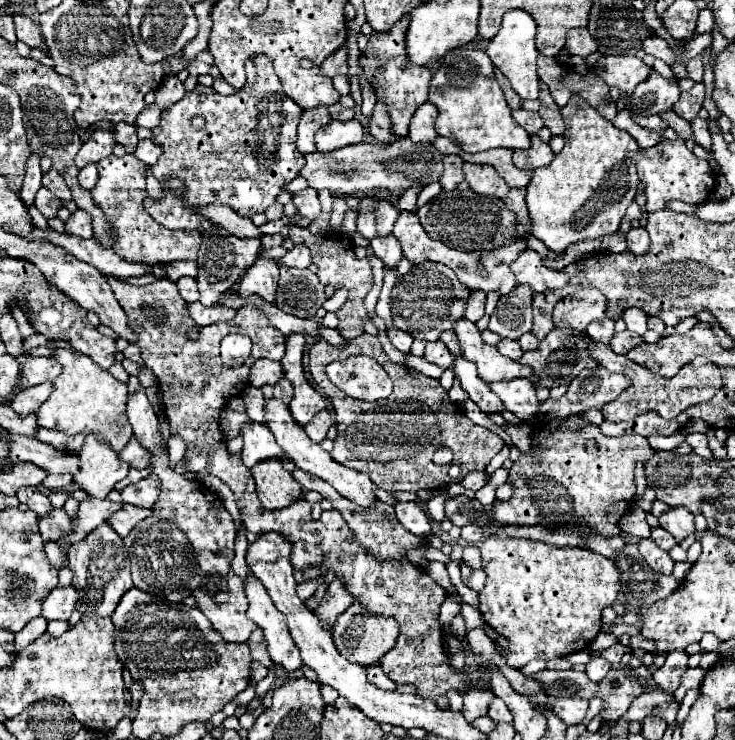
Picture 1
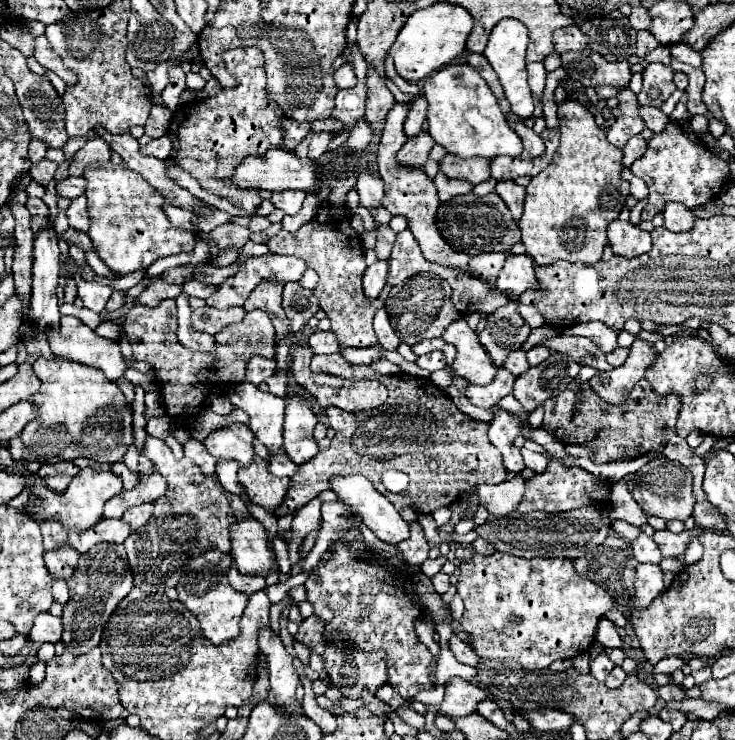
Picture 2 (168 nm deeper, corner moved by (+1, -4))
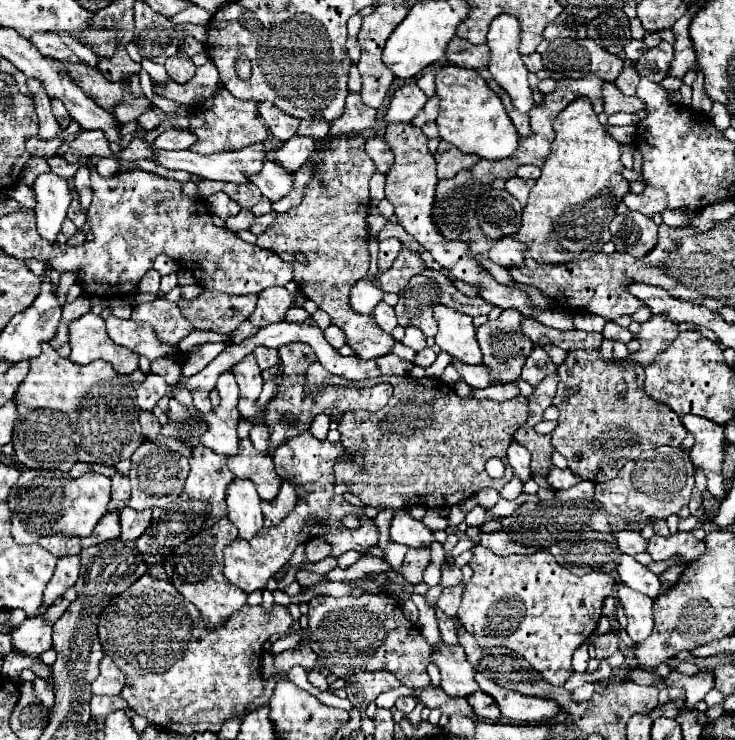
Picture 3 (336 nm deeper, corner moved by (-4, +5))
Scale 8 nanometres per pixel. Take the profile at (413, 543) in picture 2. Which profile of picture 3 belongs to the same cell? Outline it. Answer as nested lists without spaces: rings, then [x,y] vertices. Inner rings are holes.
[[[429,546],[409,548],[409,550],[407,550],[407,556],[405,556],[405,560],[403,560],[401,574],[405,576],[407,582],[417,584],[417,582],[421,582],[423,570],[425,570],[425,566],[429,564],[429,560],[431,560],[431,548],[429,548]]]

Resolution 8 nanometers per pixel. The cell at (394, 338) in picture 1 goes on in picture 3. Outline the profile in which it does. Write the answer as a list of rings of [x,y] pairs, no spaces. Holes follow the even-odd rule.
[[[379,302],[377,308],[375,308],[375,312],[373,312],[373,316],[375,316],[375,322],[377,322],[387,334],[391,334],[391,332],[395,330],[395,326],[397,326],[397,316],[395,316],[395,312],[393,312],[393,308],[391,308],[389,304]]]

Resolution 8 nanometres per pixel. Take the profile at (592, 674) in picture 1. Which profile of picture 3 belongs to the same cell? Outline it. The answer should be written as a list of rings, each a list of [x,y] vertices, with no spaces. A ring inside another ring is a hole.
[[[609,632],[599,636],[599,640],[595,642],[595,652],[597,652],[597,660],[607,660],[611,654],[615,654],[619,650],[619,636]]]

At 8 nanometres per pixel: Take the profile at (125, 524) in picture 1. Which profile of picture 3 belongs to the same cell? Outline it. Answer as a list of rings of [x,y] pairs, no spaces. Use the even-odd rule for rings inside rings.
[[[109,512],[105,514],[95,530],[91,532],[91,536],[87,538],[81,538],[81,548],[89,548],[89,546],[95,546],[99,542],[105,542],[105,540],[111,540],[111,538],[119,538],[121,536],[121,522],[119,522],[119,512]]]

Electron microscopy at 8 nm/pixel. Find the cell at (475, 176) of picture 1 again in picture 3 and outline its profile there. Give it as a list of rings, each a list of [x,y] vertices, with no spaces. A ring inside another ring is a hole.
[[[441,140],[435,160],[437,160],[437,176],[439,178],[455,178],[461,170],[469,170],[481,158],[477,154],[463,154],[455,146]]]

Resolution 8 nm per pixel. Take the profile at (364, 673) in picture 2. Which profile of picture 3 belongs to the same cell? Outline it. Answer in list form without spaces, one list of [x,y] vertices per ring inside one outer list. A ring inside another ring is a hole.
[[[361,670],[357,674],[351,674],[345,678],[347,680],[347,698],[355,708],[361,708],[361,714],[365,714],[365,708],[371,700],[375,700],[381,692],[387,692],[391,688],[401,686],[401,682],[391,674],[389,670],[377,670],[377,672],[367,672]]]

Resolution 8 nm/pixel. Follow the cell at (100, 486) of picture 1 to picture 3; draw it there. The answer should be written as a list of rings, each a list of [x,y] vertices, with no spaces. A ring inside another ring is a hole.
[[[23,470],[19,482],[11,488],[7,504],[11,506],[13,514],[13,528],[11,534],[19,544],[37,542],[37,538],[55,534],[63,530],[67,536],[89,536],[95,524],[107,514],[107,506],[111,502],[111,478],[85,472],[77,480],[69,478],[45,478],[39,476],[35,470]]]

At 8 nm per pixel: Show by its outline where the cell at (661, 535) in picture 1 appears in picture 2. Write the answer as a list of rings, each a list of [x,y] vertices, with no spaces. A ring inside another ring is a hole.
[[[640,533],[638,539],[634,539],[630,543],[632,547],[632,555],[638,563],[660,563],[662,561],[662,553],[658,551],[658,545],[652,541],[652,537]]]

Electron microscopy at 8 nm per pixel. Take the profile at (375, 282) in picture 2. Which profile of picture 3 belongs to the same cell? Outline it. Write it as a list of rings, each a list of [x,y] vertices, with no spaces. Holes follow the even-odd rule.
[[[381,272],[367,274],[351,288],[351,308],[359,310],[361,314],[371,314],[375,306],[383,300],[383,290],[373,282]]]

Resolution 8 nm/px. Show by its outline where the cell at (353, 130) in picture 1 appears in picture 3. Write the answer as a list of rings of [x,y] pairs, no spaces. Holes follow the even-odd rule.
[[[293,136],[287,140],[277,152],[275,152],[275,162],[279,162],[287,172],[297,172],[301,164],[311,156],[315,148],[315,138],[311,136]]]

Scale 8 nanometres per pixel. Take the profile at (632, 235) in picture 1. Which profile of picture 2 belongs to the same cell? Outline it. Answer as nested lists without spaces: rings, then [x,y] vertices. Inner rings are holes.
[[[620,219],[610,223],[608,241],[610,241],[614,255],[622,255],[628,259],[648,253],[652,247],[652,239],[648,231],[642,231],[630,221],[620,221]]]

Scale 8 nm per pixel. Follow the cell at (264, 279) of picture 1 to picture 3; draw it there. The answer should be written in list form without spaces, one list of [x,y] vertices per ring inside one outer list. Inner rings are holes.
[[[271,286],[271,288],[263,290],[259,294],[257,308],[249,316],[249,320],[255,326],[267,326],[267,324],[283,320],[285,312],[291,306],[291,298],[295,298],[295,294],[285,290],[283,286]]]

